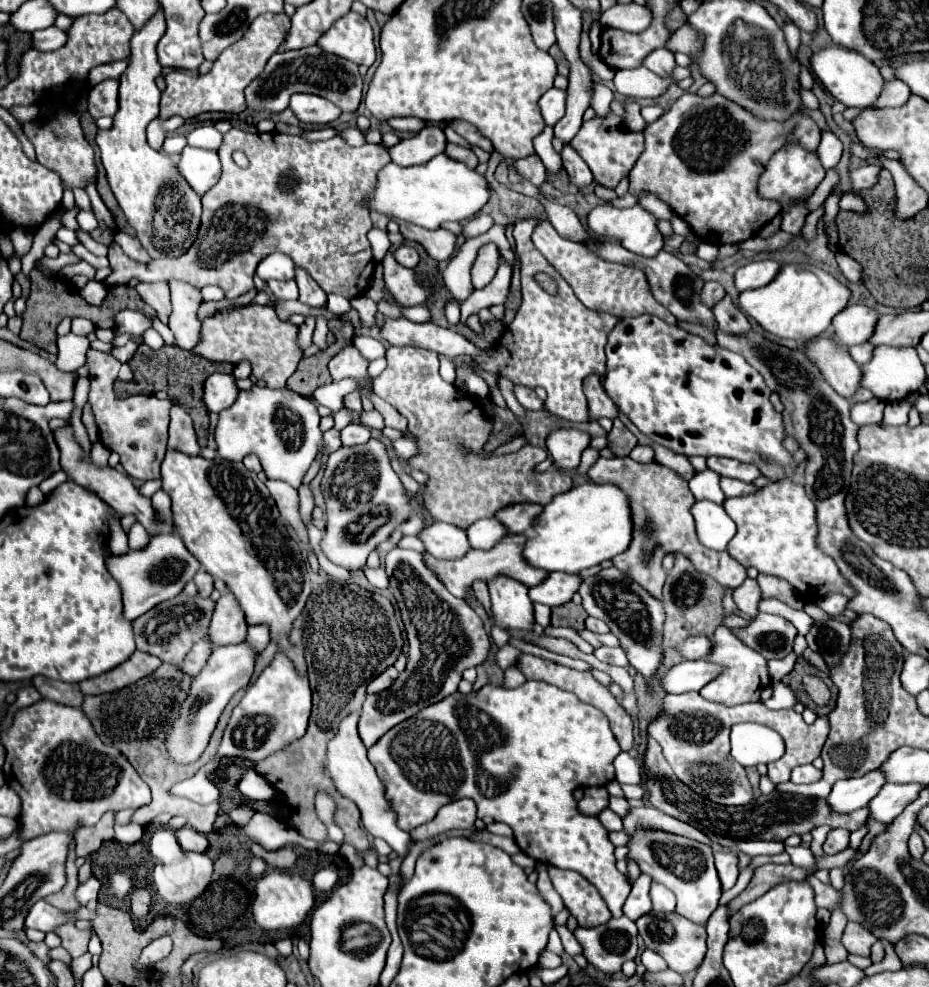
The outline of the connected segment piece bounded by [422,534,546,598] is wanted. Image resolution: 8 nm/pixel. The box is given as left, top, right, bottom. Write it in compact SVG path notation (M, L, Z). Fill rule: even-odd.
M508 534L506 538L502 538L494 548L490 550L476 550L476 548L470 548L468 554L464 554L464 558L458 558L458 560L438 560L434 558L432 554L424 552L424 562L426 566L440 578L440 582L444 582L444 586L448 588L450 594L454 594L456 598L466 598L466 592L472 590L472 584L476 580L484 580L484 582L490 582L492 578L496 576L508 576L508 578L514 578L518 582L522 582L524 586L536 586L540 584L544 578L546 578L546 572L544 570L536 570L536 568L530 568L524 560L522 560L522 546L524 546L524 540L526 536L524 534Z

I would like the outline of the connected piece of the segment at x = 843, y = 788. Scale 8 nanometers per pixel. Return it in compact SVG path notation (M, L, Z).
M874 770L868 772L866 776L860 778L848 778L848 780L838 780L832 786L832 792L828 794L826 802L832 812L836 814L850 814L858 808L864 808L884 786L884 776Z

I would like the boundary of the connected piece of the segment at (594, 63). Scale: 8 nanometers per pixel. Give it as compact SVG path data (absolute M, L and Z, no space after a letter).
M584 20L582 42L580 42L580 56L582 56L582 60L588 64L588 68L590 68L601 81L612 80L615 76L615 70L612 70L610 66L606 66L606 64L592 52L590 38L588 38L588 22L590 22L590 20Z

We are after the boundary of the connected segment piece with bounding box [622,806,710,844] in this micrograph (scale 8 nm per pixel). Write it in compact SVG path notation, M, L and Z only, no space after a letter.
M642 806L642 808L630 808L630 812L622 818L624 822L624 828L626 832L632 832L636 828L636 824L644 824L644 826L650 826L650 828L662 828L666 832L674 832L674 834L680 834L680 836L686 836L686 838L692 838L696 842L704 842L704 844L710 844L710 838L696 830L694 826L688 826L686 822L680 822L652 806Z

